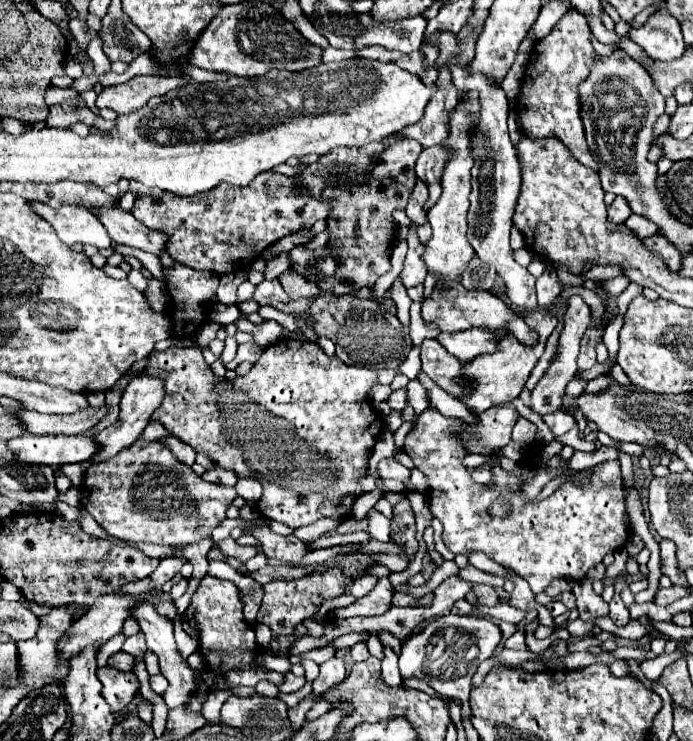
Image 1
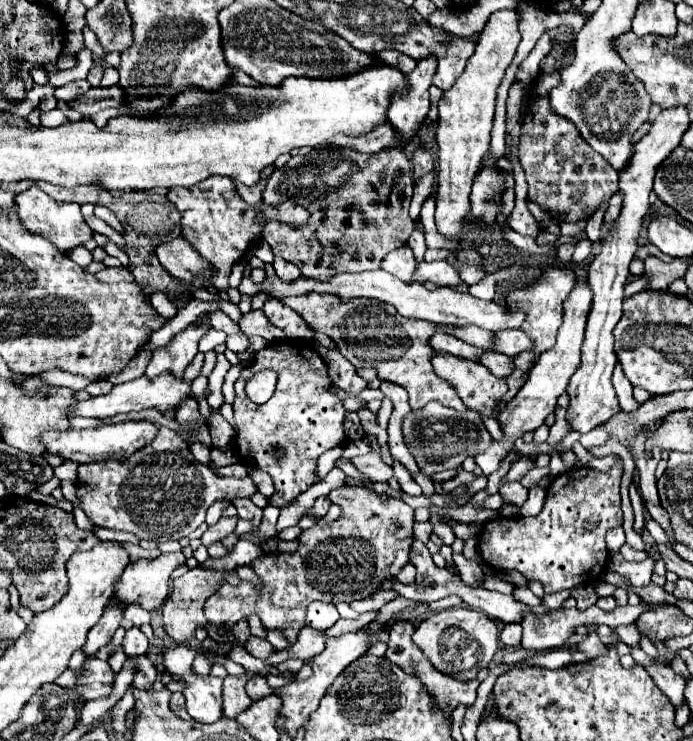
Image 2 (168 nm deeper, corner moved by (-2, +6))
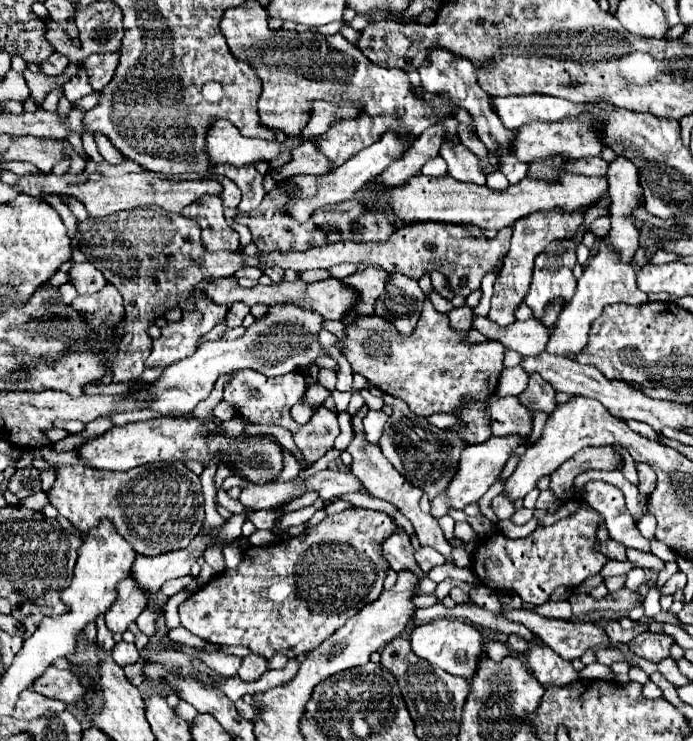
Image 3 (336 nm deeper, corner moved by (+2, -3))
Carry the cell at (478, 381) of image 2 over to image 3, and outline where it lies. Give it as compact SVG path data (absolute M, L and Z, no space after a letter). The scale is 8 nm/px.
M492 394L488 398L486 414L492 418L492 432L494 436L508 436L508 434L520 434L522 438L530 438L532 434L532 420L534 414L520 404L518 398L508 396L500 398Z

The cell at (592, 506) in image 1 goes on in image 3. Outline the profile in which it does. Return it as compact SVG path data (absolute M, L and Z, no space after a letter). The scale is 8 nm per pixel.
M580 508L572 516L548 526L536 528L530 536L512 540L496 532L484 540L484 546L478 546L474 552L474 572L480 582L492 590L512 590L522 596L524 602L540 606L548 602L556 586L576 588L586 578L596 576L602 566L608 562L606 556L594 550L598 528L598 514L594 510Z

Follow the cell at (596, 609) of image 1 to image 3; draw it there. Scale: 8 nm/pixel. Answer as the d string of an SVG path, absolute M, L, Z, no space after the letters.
M608 622L608 626L606 626L606 634L608 634L610 646L616 648L616 646L620 646L620 644L626 644L632 636L636 636L636 630L634 630L634 628L624 630L618 622Z

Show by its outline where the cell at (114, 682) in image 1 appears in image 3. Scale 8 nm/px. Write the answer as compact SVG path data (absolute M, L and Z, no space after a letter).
M50 666L34 684L32 690L46 698L62 700L66 704L76 704L80 698L84 698L86 688L78 682L78 678L70 670L58 670Z

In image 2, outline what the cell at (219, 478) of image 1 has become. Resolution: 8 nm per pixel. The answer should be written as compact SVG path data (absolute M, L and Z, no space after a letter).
M232 463L232 465L226 465L226 467L220 467L218 469L218 475L222 475L222 477L246 477L248 475L248 469L246 469L246 465L244 463Z

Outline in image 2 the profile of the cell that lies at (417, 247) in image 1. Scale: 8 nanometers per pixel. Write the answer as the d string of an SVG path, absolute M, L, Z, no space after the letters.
M402 245L402 247L394 249L382 261L384 271L396 275L400 281L406 281L406 283L412 281L412 275L416 271L416 267L418 267L418 261L416 261L416 257L414 257L414 253L408 245Z

